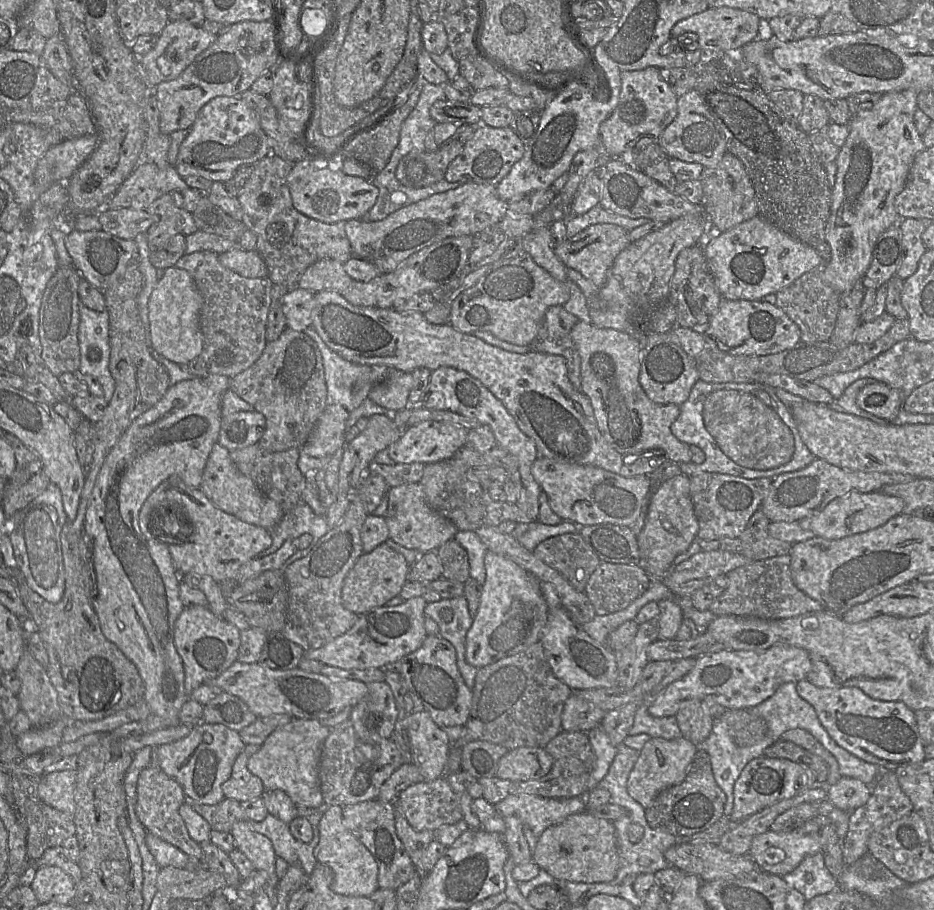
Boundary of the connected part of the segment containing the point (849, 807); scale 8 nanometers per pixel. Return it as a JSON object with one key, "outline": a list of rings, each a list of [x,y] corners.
{"outline":[[[842,776],[835,784],[827,786],[827,799],[837,808],[852,812],[864,805],[871,795],[871,786]]]}

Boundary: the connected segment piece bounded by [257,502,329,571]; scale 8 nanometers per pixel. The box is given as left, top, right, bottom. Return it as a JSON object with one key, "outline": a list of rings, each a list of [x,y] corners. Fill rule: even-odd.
{"outline":[[[299,502],[294,508],[284,514],[283,518],[277,525],[270,529],[272,544],[269,548],[259,553],[257,557],[264,557],[276,552],[282,546],[283,542],[285,542],[287,539],[295,540],[305,533],[310,534],[312,536],[311,544],[305,549],[297,550],[291,557],[289,557],[285,561],[284,567],[281,569],[283,571],[286,566],[289,566],[296,560],[305,557],[312,550],[318,540],[328,532],[328,530],[329,527],[327,525],[325,515],[315,514],[308,504]]]}

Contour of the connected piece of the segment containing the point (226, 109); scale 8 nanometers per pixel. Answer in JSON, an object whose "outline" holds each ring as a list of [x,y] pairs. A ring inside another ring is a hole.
{"outline":[[[218,96],[200,109],[189,134],[180,145],[175,168],[183,178],[197,175],[225,183],[240,166],[254,165],[269,154],[269,140],[253,109],[240,97]]]}

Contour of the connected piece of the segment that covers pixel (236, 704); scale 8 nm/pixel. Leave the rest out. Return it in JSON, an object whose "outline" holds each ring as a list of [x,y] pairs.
{"outline":[[[221,692],[204,705],[202,722],[222,724],[239,732],[257,719],[248,706],[238,697]]]}

